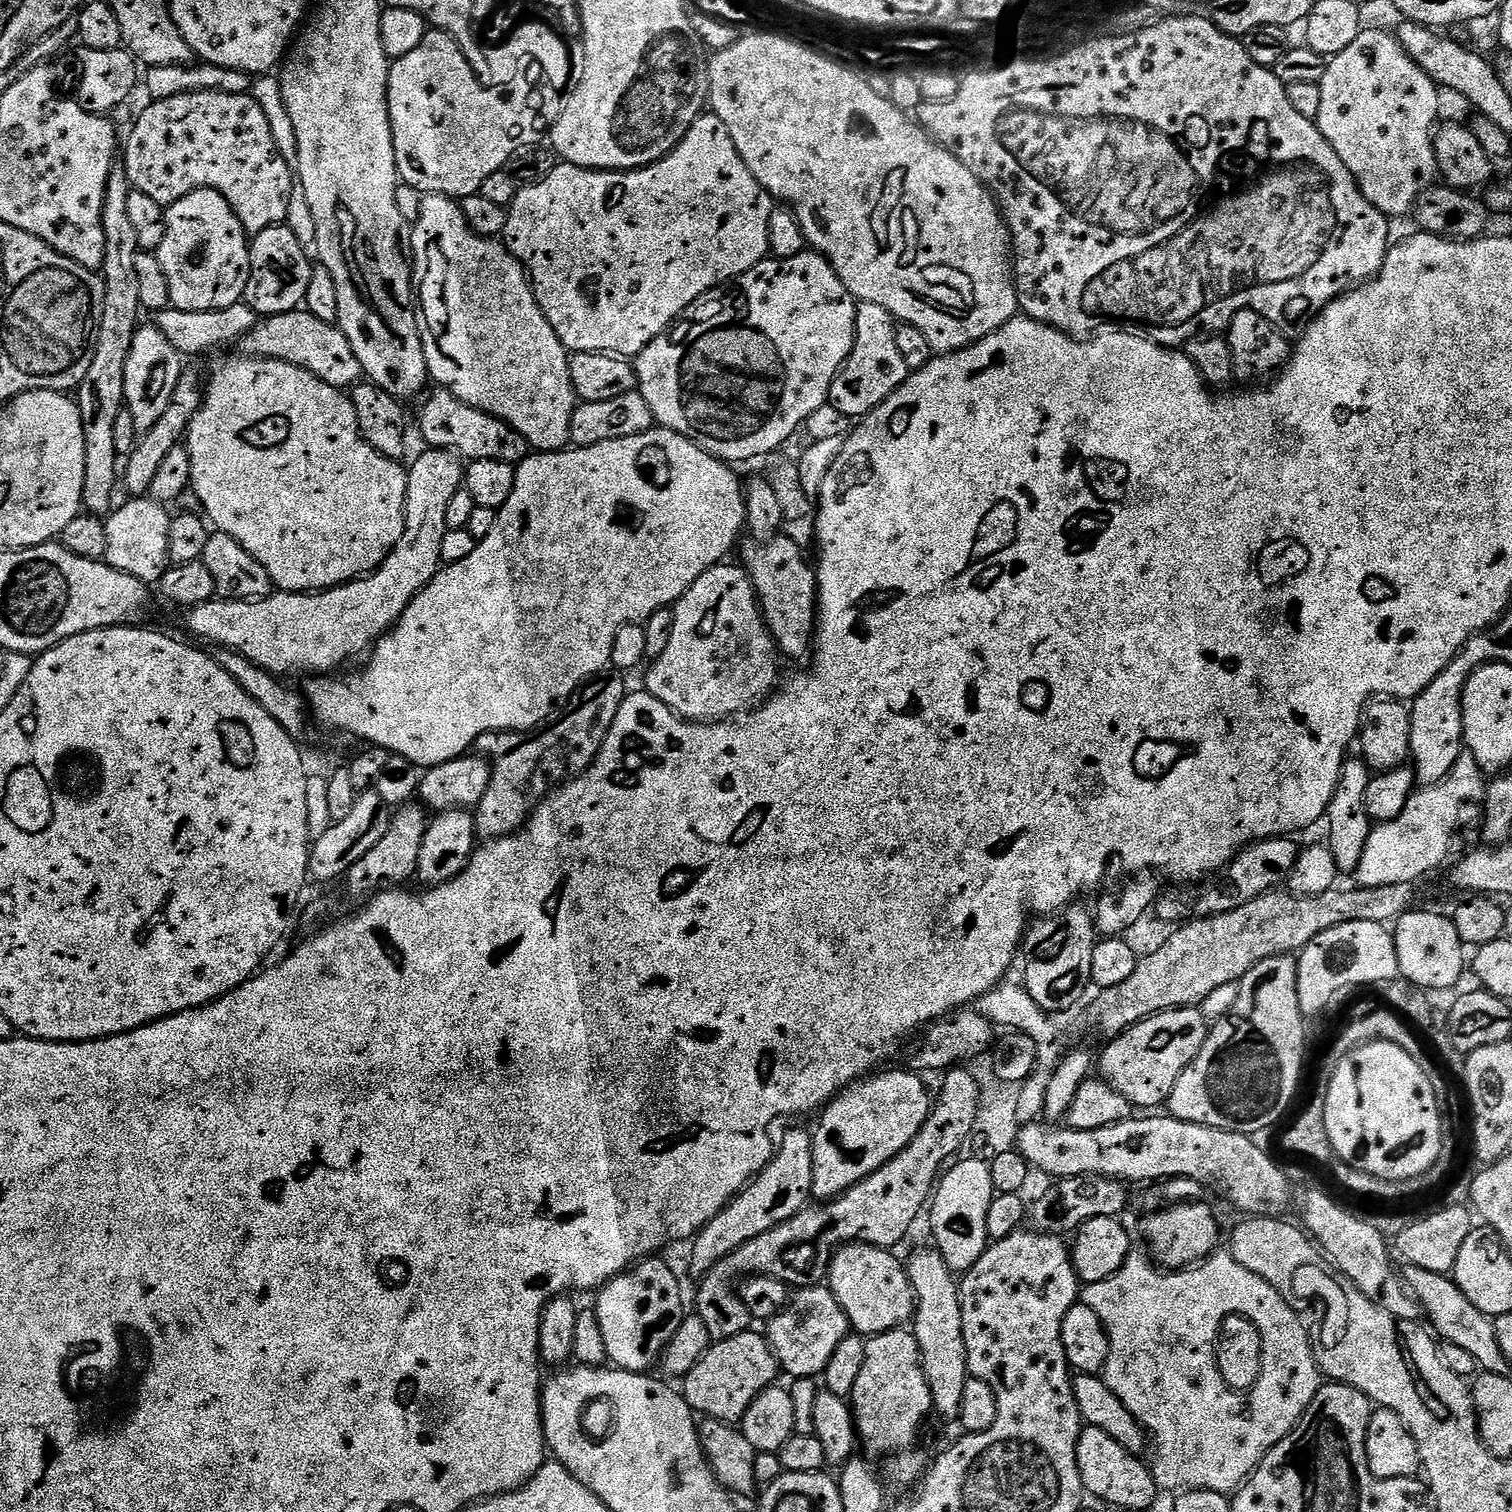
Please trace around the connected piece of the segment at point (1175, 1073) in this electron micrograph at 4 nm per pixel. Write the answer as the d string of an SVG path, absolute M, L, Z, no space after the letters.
M1199 1007L1171 1008L1127 1028L1115 1040L1103 1045L1104 1053L1101 1051L1098 1056L1099 1079L1117 1088L1133 1109L1156 1110L1159 1104L1160 1107L1167 1105L1174 1082L1178 1082L1182 1070L1194 1062L1206 1042L1210 1024L1204 1019L1205 1013Z

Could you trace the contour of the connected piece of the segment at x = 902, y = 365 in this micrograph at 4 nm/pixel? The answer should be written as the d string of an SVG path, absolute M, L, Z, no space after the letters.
M857 303L854 346L844 367L834 378L828 395L828 404L839 413L851 418L869 416L879 404L890 398L890 394L894 394L894 390L898 390L898 386L908 381L910 373L894 339L897 323L896 317L882 306Z

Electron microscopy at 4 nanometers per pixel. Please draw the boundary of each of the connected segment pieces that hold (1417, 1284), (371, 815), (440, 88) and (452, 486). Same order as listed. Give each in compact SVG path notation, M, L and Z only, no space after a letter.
M1411 1266L1405 1267L1403 1274L1404 1279L1412 1287L1412 1293L1424 1308L1424 1316L1426 1320L1429 1320L1427 1323L1431 1331L1443 1343L1462 1346L1462 1350L1466 1350L1466 1354L1470 1354L1476 1360L1477 1369L1485 1373L1493 1372L1499 1376L1509 1375L1510 1361L1506 1358L1506 1354L1502 1354L1495 1319L1487 1316L1482 1310L1478 1310L1478 1306L1474 1306L1474 1302L1466 1298L1466 1294L1462 1294L1462 1290L1451 1275Z
M375 790L359 793L350 815L340 822L333 823L326 834L322 834L322 838L313 841L308 857L309 877L314 882L315 880L318 882L332 882L338 877L341 879L352 868L354 862L358 862L359 858L365 857L385 837L386 830L392 827L389 812L391 812L389 807L384 805L381 796Z
M430 30L426 38L406 58L391 61L388 70L388 113L390 114L390 126L392 127L392 141L394 142L394 158L396 159L396 174L403 183L414 186L422 194L431 194L433 196L450 196L453 198L463 198L466 196L475 196L480 191L482 182L490 178L490 174L501 171L507 165L510 154L514 150L530 148L541 143L540 140L549 135L549 121L556 114L556 109L550 104L544 104L543 93L535 91L532 94L532 100L512 100L512 104L504 104L504 100L496 100L492 92L481 91L477 87L476 80L473 80L472 73L468 71L468 65L464 62L464 50L460 47L457 37L448 35L447 32L439 30Z
M428 448L413 462L412 468L410 464L410 467L407 469L408 489L406 490L406 498L408 499L408 503L404 505L404 533L402 534L402 538L398 538L394 550L384 559L383 564L381 564L376 571L368 573L367 576L361 576L360 579L353 580L350 584L339 584L337 588L325 588L323 592L282 592L276 590L273 591L271 596L261 596L258 600L226 600L217 598L205 604L199 604L197 608L187 609L186 616L188 616L189 630L192 631L194 635L201 636L204 640L209 640L209 645L234 650L238 654L242 654L250 662L257 664L259 668L264 668L267 672L272 673L272 675L281 678L288 678L288 675L300 676L303 672L308 672L307 674L332 674L337 670L343 669L340 667L342 667L347 660L352 660L355 656L362 655L364 651L367 653L380 637L385 636L388 631L395 628L397 622L402 618L406 606L410 606L410 602L415 596L419 594L420 591L436 577L437 572L440 571L442 567L440 558L442 554L442 538L449 530L446 526L446 510L450 506L450 498L454 498L454 494L461 491L464 482L465 467L465 461L461 459L461 457L457 456L455 452L446 451L444 448Z

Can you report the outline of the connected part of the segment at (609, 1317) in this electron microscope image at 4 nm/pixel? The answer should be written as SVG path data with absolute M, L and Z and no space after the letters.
M645 1258L639 1261L595 1293L594 1307L598 1314L598 1326L602 1326L602 1339L606 1341L606 1354L609 1361L622 1372L651 1373L652 1367L655 1369L659 1365L660 1356L666 1350L670 1338L678 1334L678 1326L682 1326L686 1315L679 1278L672 1273L670 1265L656 1259L660 1258Z

